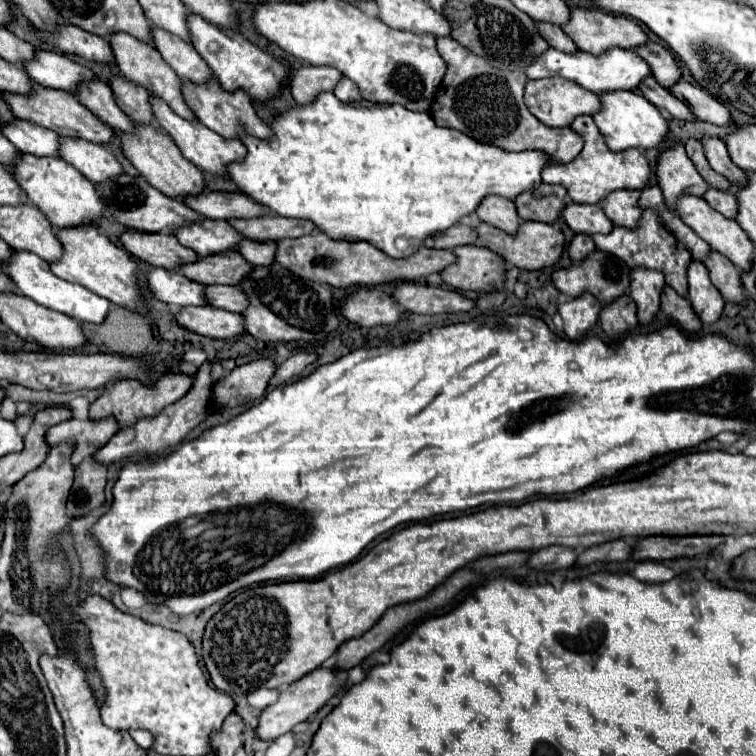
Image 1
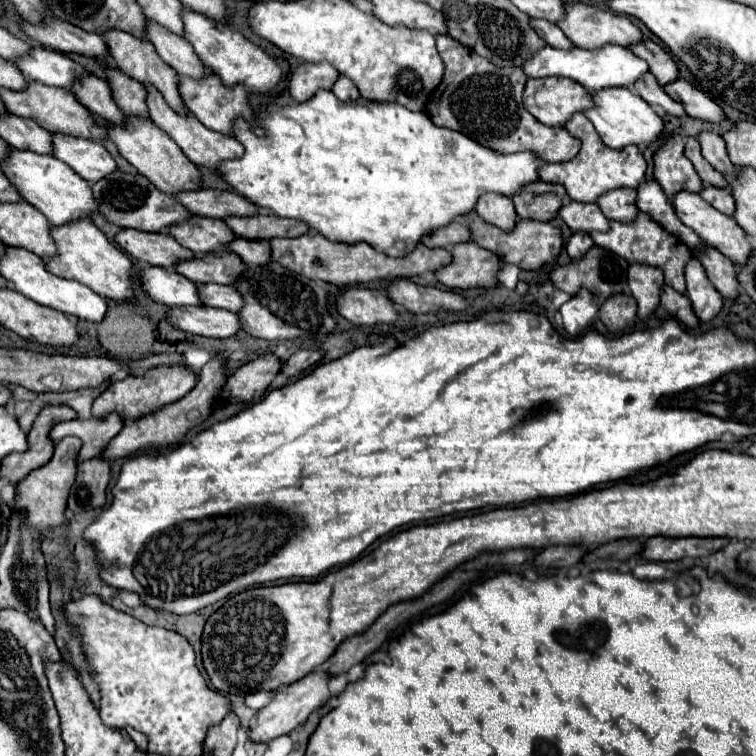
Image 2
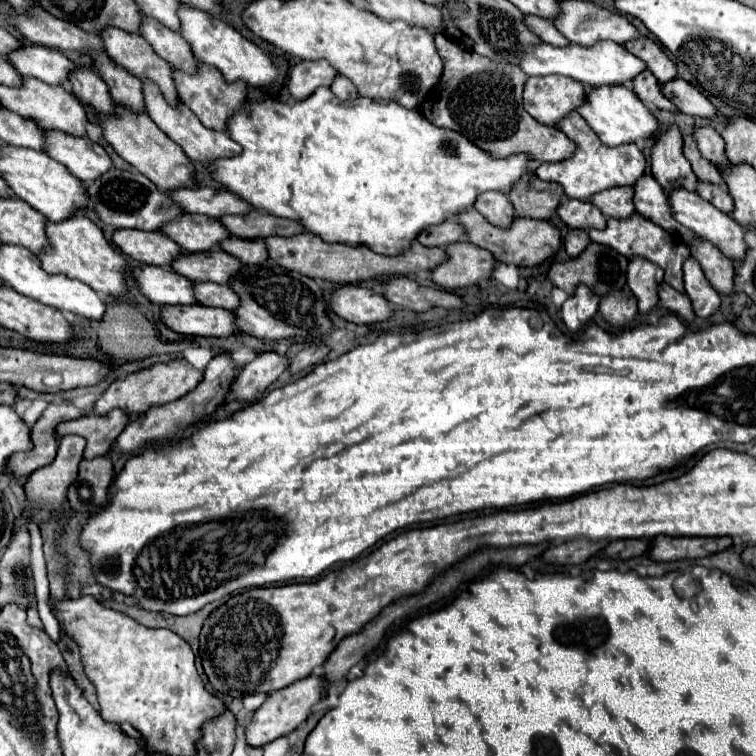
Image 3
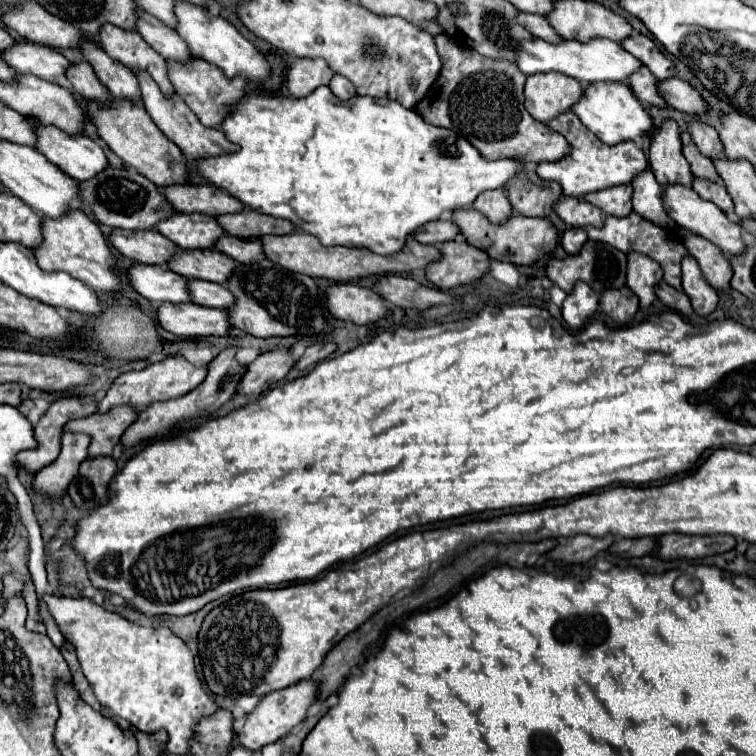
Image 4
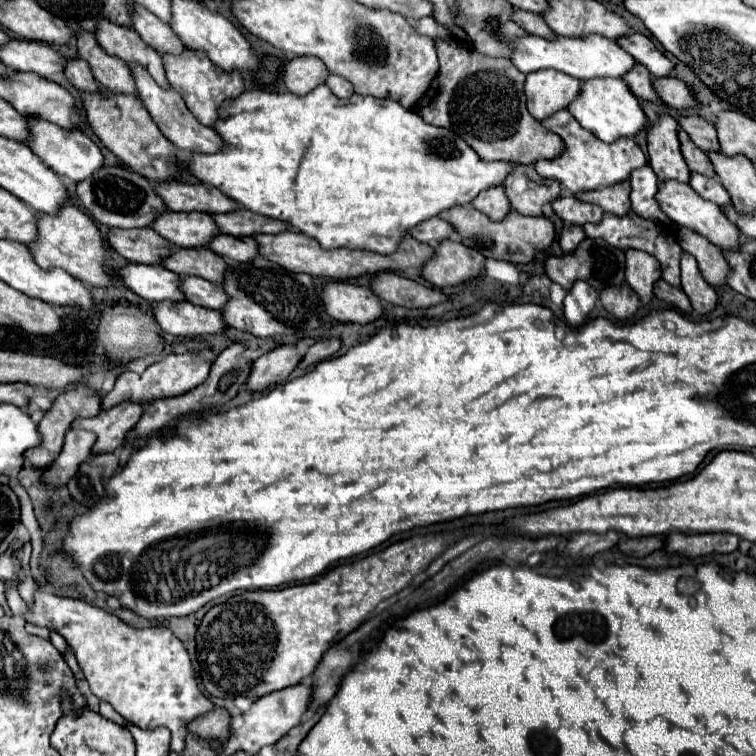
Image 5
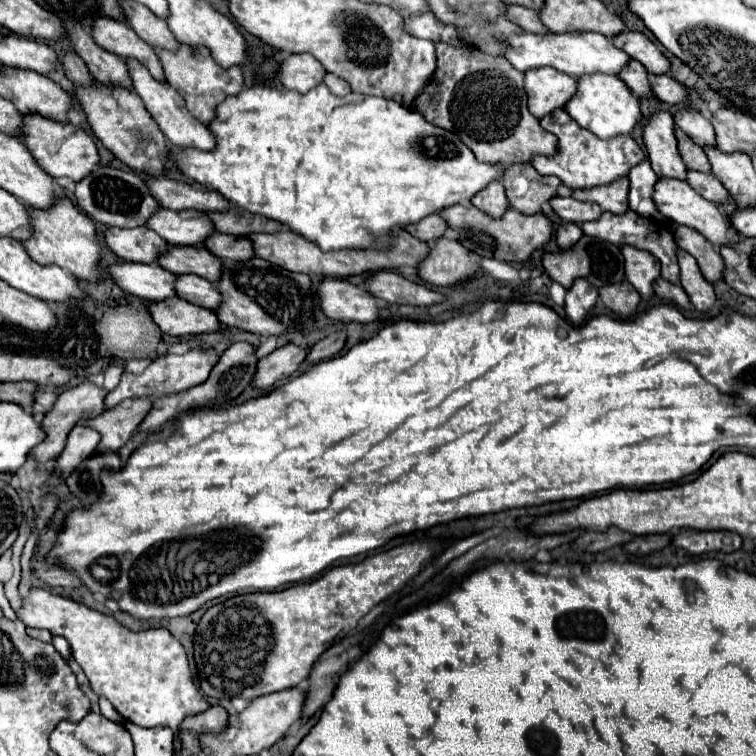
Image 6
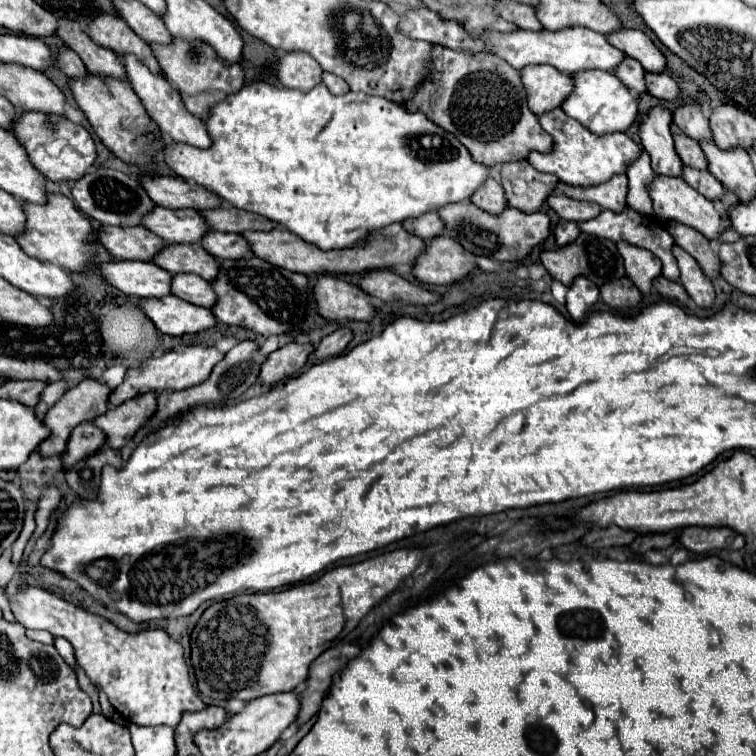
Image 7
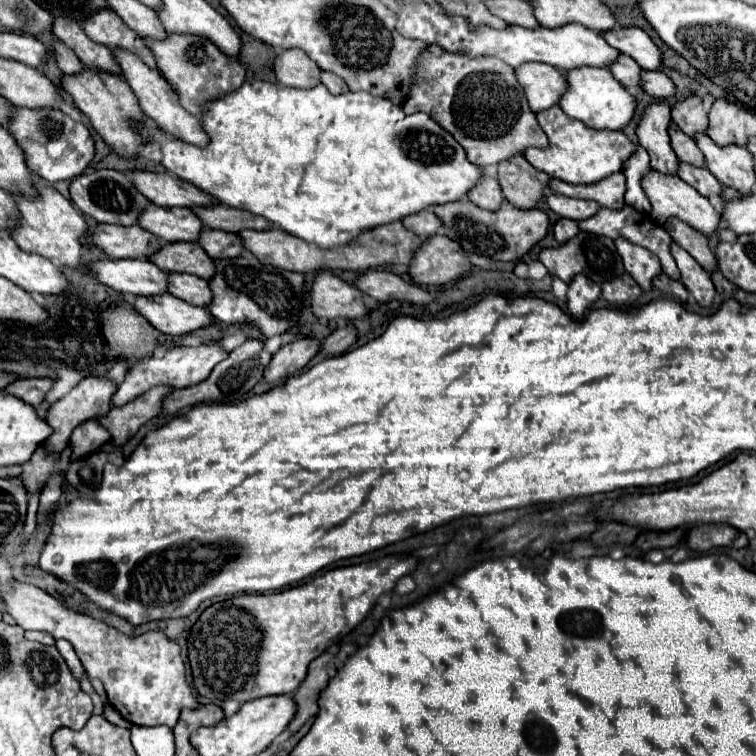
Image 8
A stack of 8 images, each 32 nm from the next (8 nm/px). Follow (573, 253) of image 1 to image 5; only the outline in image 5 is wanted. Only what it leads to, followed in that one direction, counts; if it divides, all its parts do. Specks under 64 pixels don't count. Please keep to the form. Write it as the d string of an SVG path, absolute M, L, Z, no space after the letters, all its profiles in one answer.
M570 226L570 228L564 228L560 232L560 246L564 252L574 252L578 248L578 244L586 238L584 230L580 226Z

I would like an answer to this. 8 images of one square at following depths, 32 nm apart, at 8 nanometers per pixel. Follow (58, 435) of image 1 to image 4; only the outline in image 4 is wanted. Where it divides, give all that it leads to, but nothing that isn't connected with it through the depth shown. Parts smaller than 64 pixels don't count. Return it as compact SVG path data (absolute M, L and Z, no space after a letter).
M116 406L106 414L70 420L64 424L64 432L82 432L92 438L88 446L88 458L110 456L118 446L122 432L128 428L128 424L132 424L132 420L136 420L136 416L136 410L128 406Z

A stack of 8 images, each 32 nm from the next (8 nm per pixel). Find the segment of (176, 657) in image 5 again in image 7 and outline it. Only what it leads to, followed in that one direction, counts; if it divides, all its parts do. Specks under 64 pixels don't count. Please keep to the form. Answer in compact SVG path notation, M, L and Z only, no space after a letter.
M28 586L26 590L18 588L18 596L14 602L10 600L10 608L24 628L48 630L52 636L66 638L74 646L78 666L128 722L176 728L182 714L206 708L198 690L190 682L184 648L172 640L166 630L156 628L130 634L120 630L114 622L34 586Z

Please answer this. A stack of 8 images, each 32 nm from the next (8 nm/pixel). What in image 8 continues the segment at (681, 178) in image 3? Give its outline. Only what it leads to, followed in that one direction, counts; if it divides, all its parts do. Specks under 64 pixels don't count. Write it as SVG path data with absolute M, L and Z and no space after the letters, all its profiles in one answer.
M664 102L652 104L644 110L636 134L638 134L640 146L648 150L650 166L656 172L678 174L680 160L676 158L676 152L672 150L668 124L670 124L670 108Z

